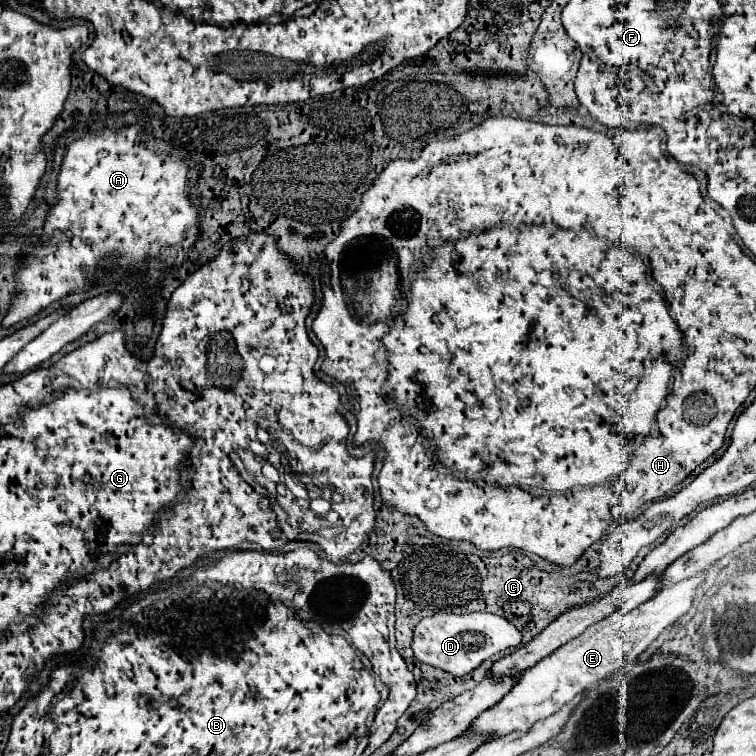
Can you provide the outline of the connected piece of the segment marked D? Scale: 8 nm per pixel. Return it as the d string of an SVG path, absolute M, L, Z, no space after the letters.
M436 613L422 619L414 629L412 651L418 661L444 669L456 677L474 671L482 661L492 655L520 645L520 631L504 617L492 613L468 613L468 615L448 615Z

